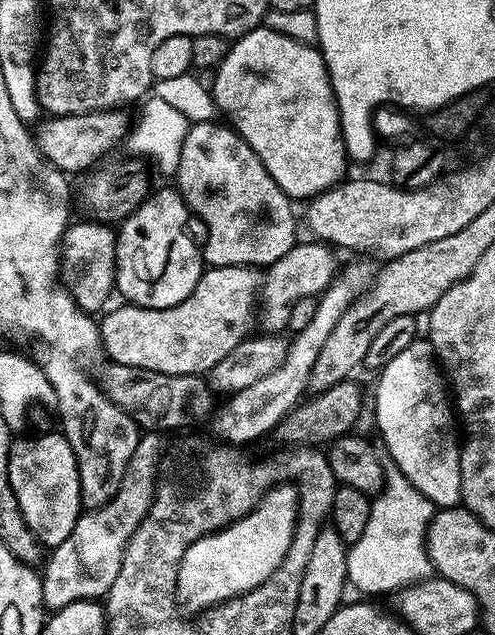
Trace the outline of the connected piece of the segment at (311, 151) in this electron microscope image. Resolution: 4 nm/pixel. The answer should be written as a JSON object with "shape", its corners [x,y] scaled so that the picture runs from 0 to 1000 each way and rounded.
{"shape":[[[535,38],[517,43],[513,47],[501,49],[463,68],[463,79],[451,94],[430,112],[432,132],[428,131],[428,146],[432,162],[438,167],[438,178],[457,186],[471,205],[497,222],[509,233],[509,239],[517,239],[517,246],[533,258],[533,265],[549,277],[549,283],[558,283],[558,290],[568,296],[578,310],[588,315],[624,315],[640,306],[653,306],[659,299],[667,299],[673,293],[683,291],[701,279],[699,261],[703,263],[703,250],[699,247],[699,228],[691,219],[691,203],[687,202],[687,183],[683,181],[683,165],[675,162],[675,146],[671,145],[671,132],[667,121],[659,112],[659,102],[651,93],[651,80],[640,71],[624,72],[622,69],[606,69],[598,63],[590,63],[582,57],[566,57],[566,50],[549,50]]]}

